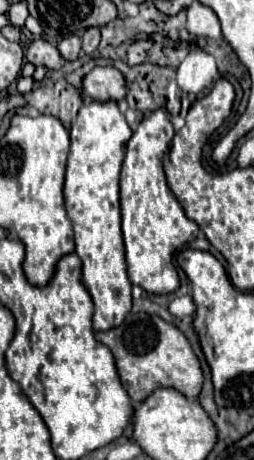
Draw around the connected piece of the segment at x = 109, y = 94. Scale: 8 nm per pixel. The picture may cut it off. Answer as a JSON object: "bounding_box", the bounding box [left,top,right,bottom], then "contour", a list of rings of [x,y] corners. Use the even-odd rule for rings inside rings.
{"bounding_box":[82,67,126,101],"contour":[[[94,67],[82,79],[82,95],[88,95],[92,101],[120,101],[126,95],[124,77],[116,67]]]}

